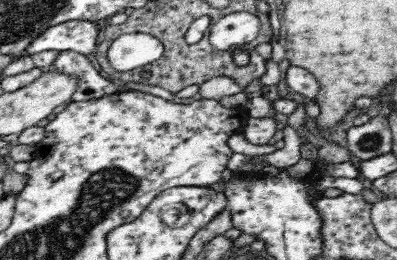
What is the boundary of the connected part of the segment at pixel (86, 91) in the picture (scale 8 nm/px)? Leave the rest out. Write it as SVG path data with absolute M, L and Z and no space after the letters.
M73 50L60 51L51 68L63 75L75 78L76 88L70 97L71 102L100 98L118 91L119 85L102 73L95 71L85 54Z

